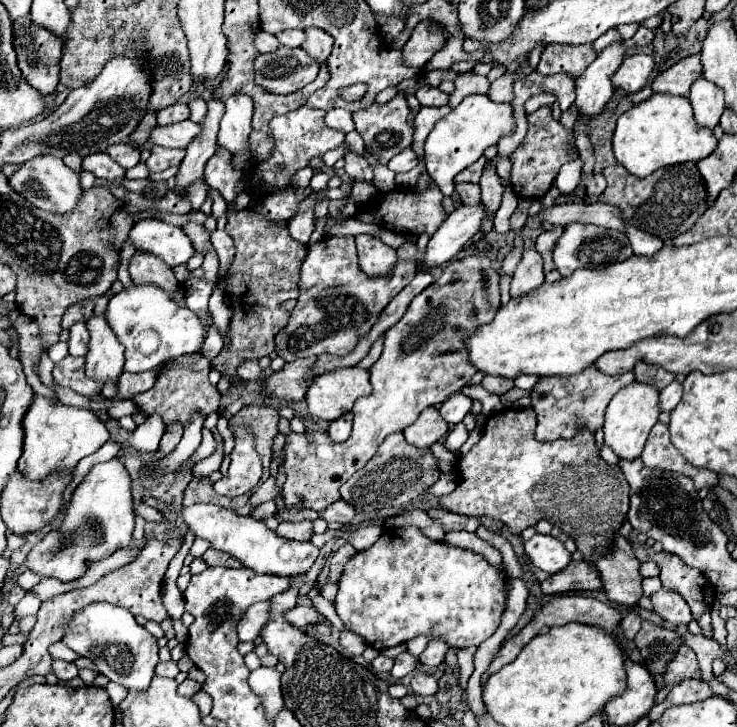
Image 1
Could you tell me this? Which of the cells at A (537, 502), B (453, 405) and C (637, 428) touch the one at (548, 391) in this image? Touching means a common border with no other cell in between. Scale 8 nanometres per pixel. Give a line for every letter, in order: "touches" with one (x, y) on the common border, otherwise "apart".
A: touches (556, 439)
B: apart
C: touches (611, 400)

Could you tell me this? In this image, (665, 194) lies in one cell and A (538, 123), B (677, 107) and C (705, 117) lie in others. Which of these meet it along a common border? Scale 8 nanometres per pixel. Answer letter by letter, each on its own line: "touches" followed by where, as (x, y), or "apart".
A: apart
B: touches (655, 170)
C: apart

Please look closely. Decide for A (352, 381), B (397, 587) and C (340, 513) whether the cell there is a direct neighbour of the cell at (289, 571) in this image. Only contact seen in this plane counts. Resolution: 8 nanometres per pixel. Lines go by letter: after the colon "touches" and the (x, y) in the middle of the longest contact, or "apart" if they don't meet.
A: apart
B: apart
C: apart

